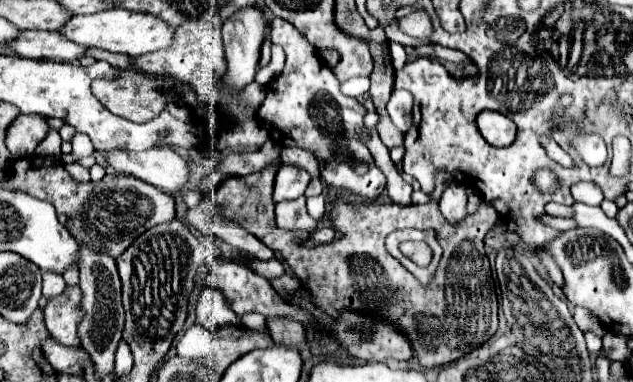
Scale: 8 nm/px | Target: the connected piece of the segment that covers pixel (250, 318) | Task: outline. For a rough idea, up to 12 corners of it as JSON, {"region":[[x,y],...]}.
{"region":[[246,313],[242,325],[250,329],[260,329],[266,325],[266,319],[260,313]]}

